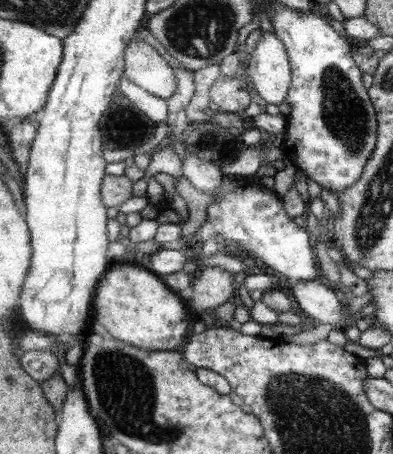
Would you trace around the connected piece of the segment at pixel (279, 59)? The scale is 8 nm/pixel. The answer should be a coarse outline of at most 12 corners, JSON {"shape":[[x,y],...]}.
{"shape":[[263,31],[249,74],[267,104],[285,100],[291,69],[284,41]]}

